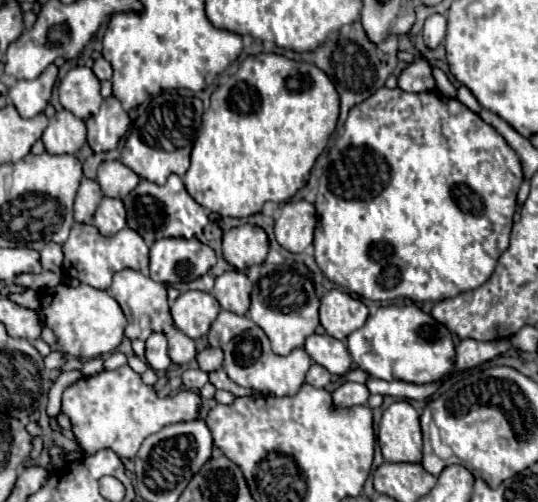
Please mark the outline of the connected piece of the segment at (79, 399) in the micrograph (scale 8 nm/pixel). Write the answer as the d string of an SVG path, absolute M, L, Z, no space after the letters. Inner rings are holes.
M122 365L116 371L102 371L92 377L82 377L64 389L62 413L68 415L72 433L84 455L94 455L100 449L112 449L122 459L134 459L148 435L178 421L196 419L200 403L200 395L192 391L180 391L174 397L162 399L152 385L142 383L142 377L130 365Z

